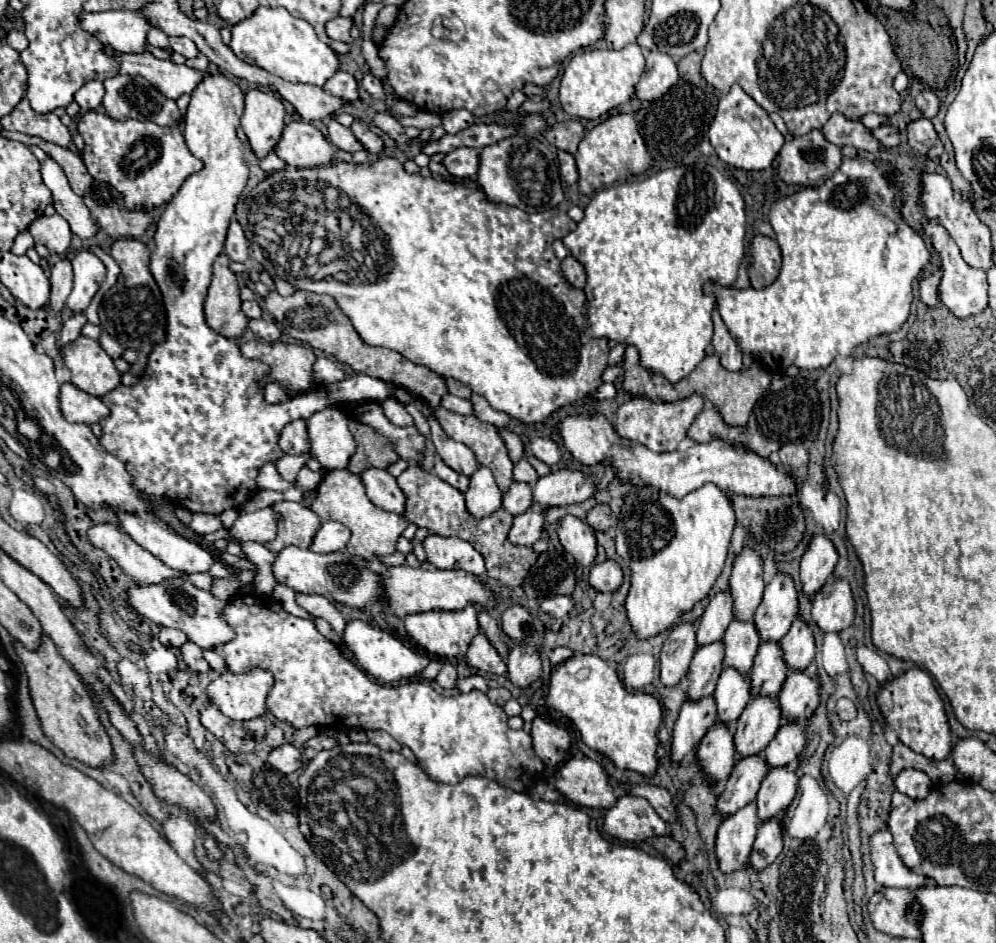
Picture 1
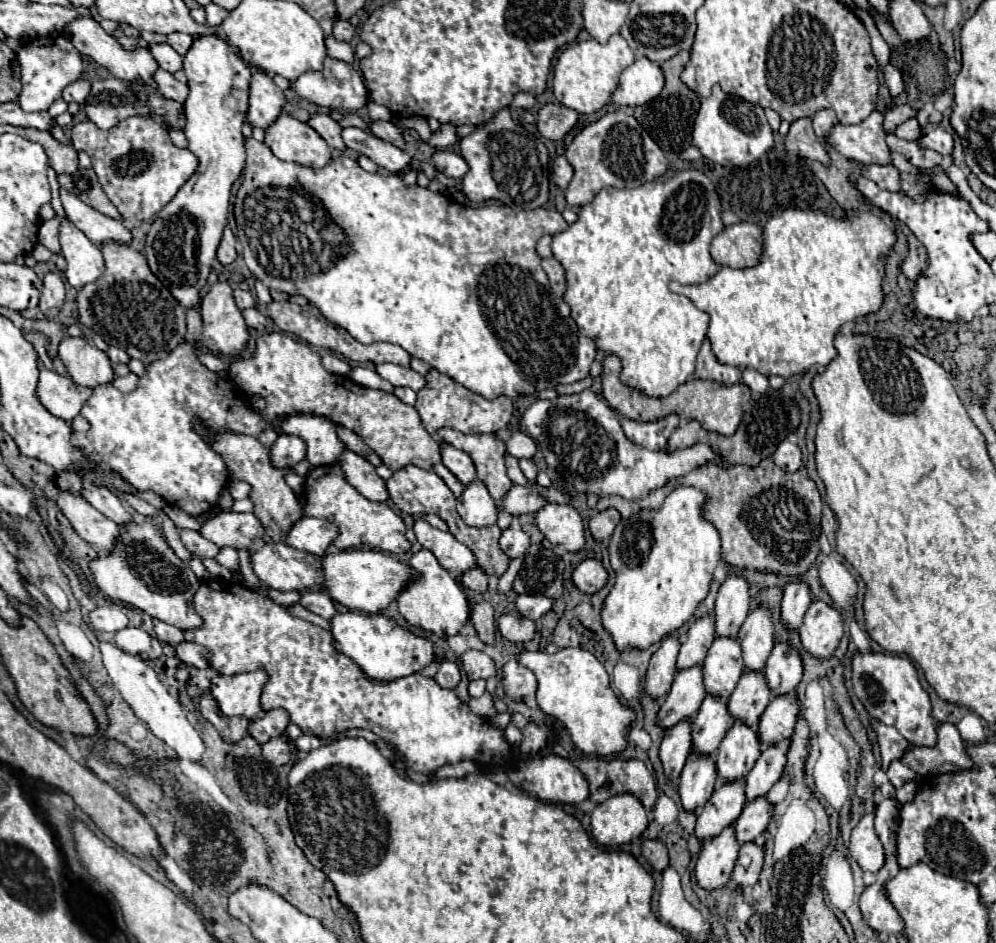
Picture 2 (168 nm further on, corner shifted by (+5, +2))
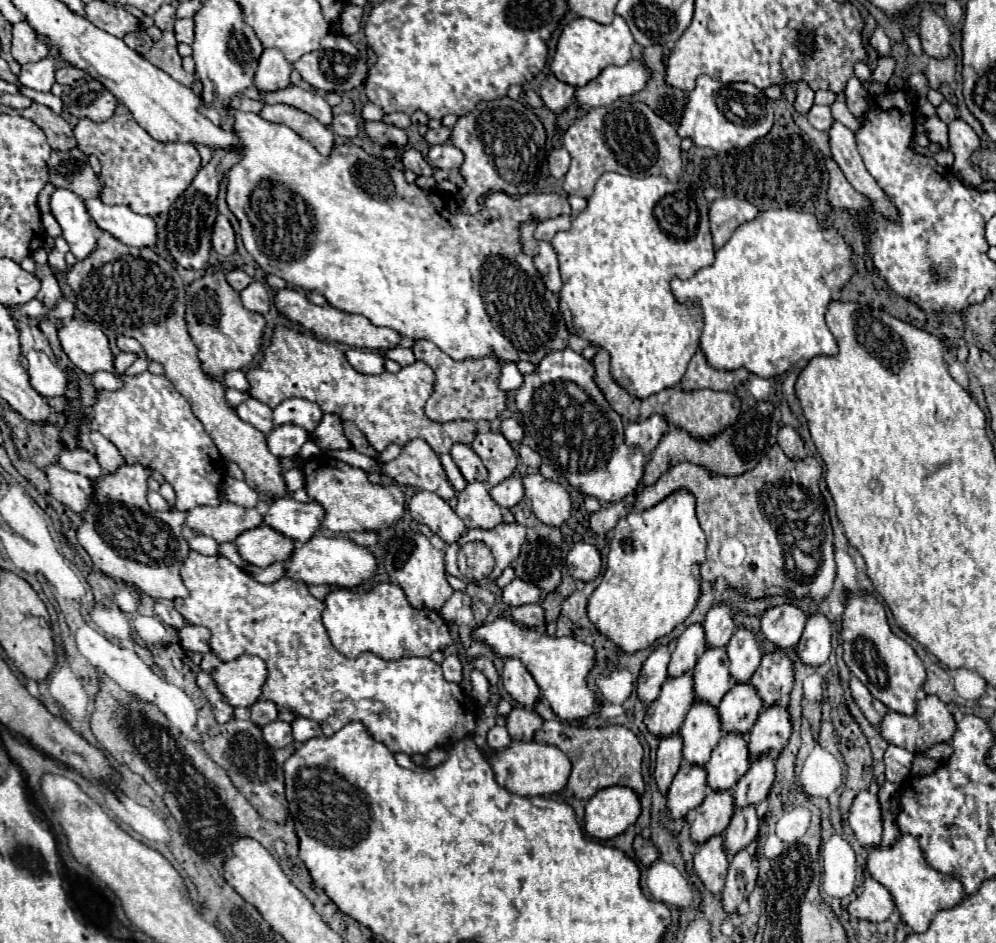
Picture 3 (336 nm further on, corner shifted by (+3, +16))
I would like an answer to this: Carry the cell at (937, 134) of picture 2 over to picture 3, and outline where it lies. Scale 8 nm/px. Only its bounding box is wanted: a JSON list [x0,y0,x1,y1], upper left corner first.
[948,118,980,160]

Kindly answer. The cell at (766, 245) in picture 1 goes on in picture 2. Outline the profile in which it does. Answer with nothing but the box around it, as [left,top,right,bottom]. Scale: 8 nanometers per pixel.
[710,222,762,268]

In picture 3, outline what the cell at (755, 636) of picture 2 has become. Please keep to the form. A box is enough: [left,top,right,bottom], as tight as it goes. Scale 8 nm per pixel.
[726,626,762,682]

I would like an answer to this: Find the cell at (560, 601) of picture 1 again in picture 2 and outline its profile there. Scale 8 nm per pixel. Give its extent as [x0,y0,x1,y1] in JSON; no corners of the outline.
[514,594,552,620]

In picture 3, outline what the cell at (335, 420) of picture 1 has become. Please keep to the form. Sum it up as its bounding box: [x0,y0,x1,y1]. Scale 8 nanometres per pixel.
[274,398,324,434]

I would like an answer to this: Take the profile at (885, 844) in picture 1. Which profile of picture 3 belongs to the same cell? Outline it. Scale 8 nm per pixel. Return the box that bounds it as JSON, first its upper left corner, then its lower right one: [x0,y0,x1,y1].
[850,792,882,848]

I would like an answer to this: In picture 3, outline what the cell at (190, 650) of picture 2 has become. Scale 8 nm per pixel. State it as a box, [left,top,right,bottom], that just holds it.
[180,624,210,652]

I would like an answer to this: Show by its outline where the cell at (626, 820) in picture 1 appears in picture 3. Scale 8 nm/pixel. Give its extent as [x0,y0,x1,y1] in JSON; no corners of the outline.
[586,788,640,840]

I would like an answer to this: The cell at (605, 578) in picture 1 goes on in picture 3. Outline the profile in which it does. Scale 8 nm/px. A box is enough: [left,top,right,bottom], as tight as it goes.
[566,542,602,582]

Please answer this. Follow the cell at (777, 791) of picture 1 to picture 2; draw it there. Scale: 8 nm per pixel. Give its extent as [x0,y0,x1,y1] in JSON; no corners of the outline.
[734,798,772,844]

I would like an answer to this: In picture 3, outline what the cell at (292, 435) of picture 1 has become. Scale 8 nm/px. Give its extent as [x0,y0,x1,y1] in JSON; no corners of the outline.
[268,424,308,458]

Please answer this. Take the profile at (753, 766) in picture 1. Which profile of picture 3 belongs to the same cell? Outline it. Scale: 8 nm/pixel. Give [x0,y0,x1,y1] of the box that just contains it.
[690,790,734,844]

